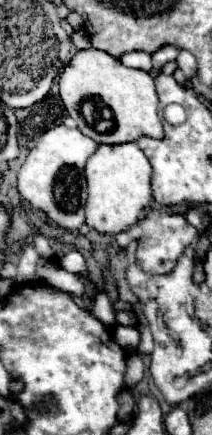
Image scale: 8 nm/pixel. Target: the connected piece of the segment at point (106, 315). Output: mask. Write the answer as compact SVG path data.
M94 288L94 294L96 294L96 300L94 300L94 306L90 308L90 312L92 312L98 320L102 320L106 326L116 326L114 310L112 310L112 304L110 304L108 296L106 296L102 290L98 290L98 288Z

